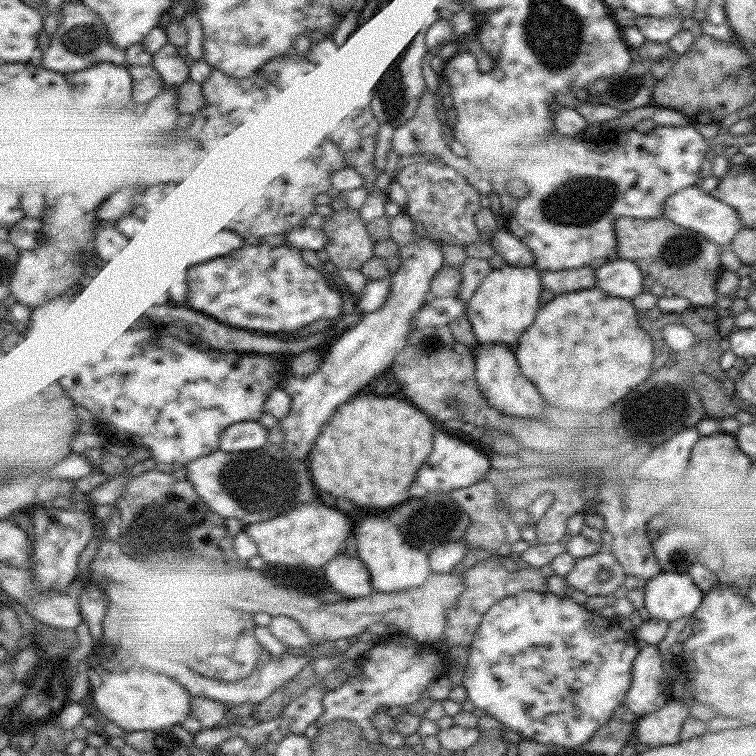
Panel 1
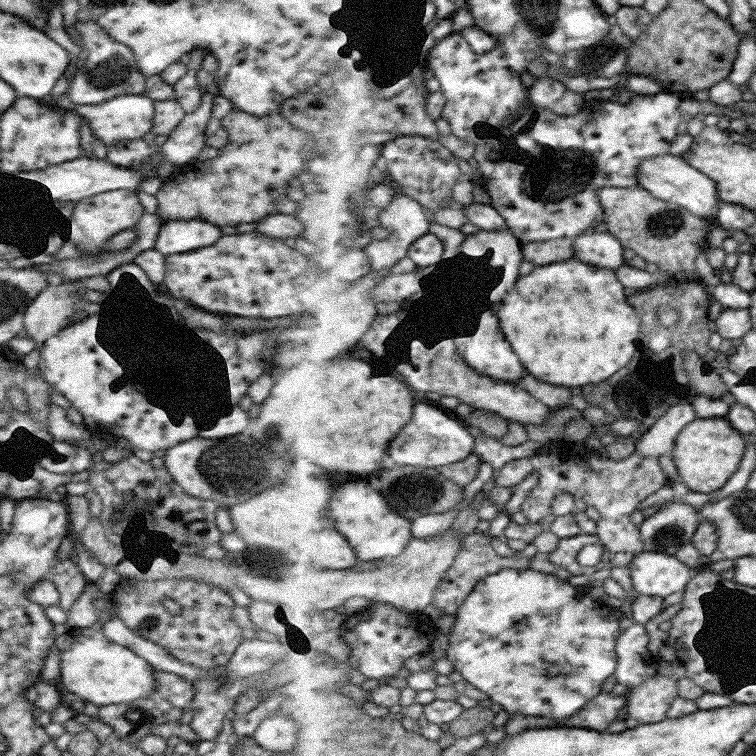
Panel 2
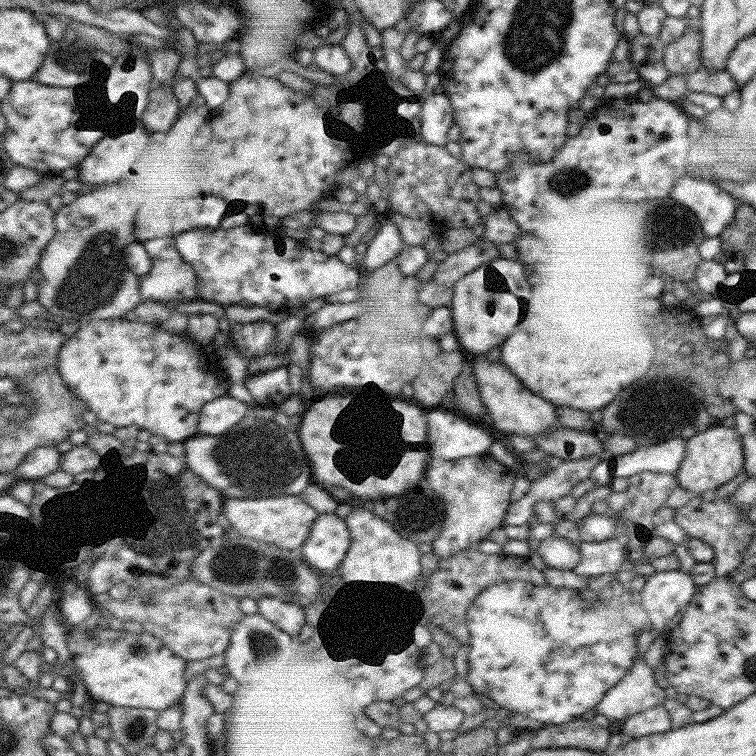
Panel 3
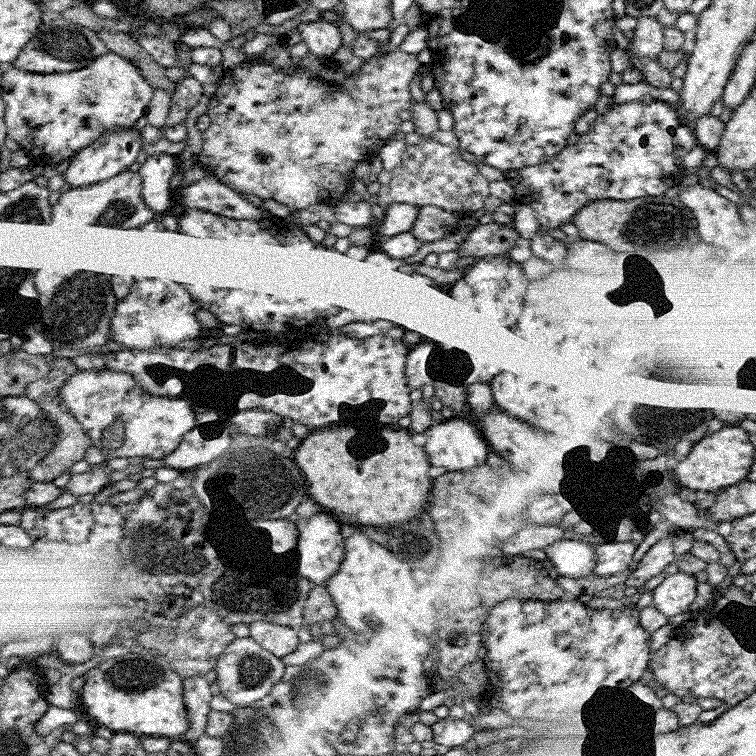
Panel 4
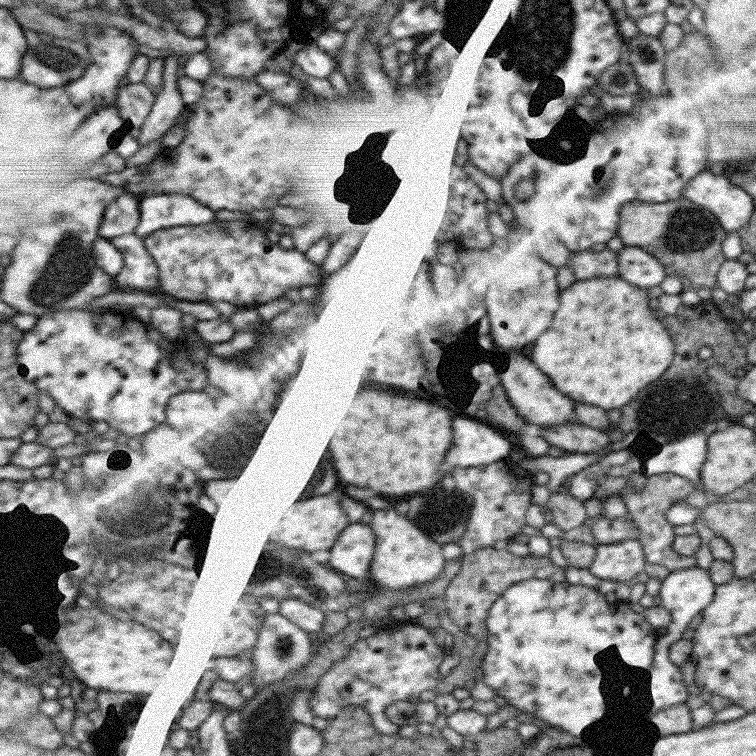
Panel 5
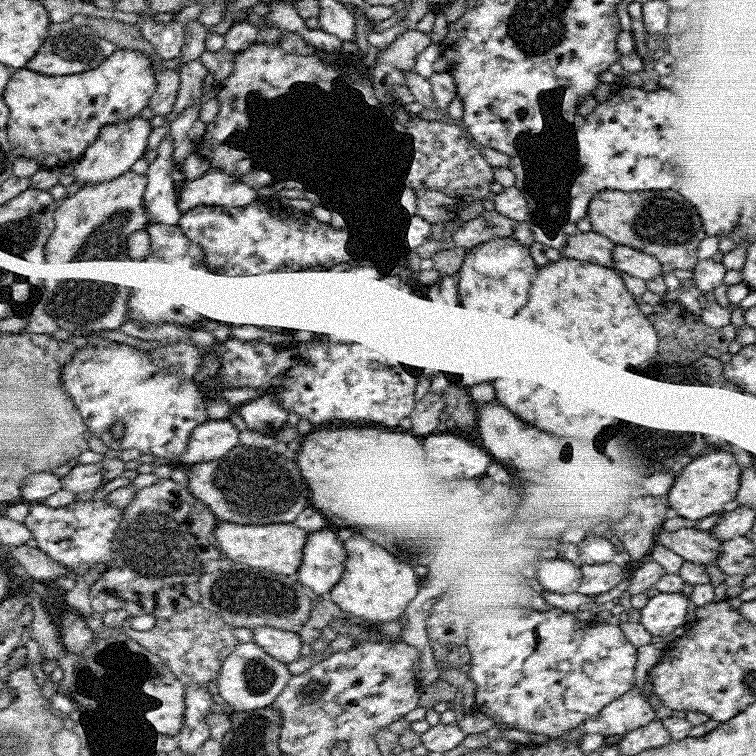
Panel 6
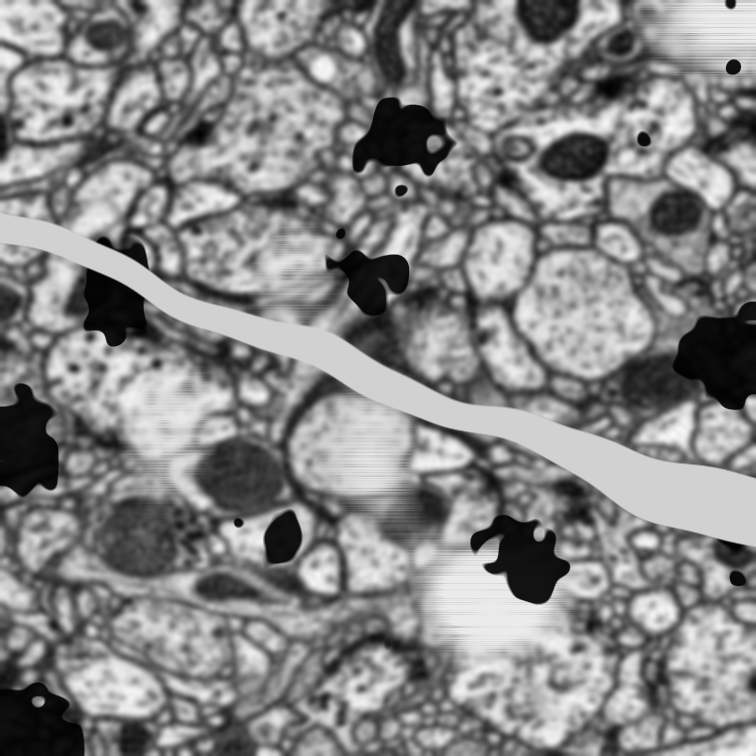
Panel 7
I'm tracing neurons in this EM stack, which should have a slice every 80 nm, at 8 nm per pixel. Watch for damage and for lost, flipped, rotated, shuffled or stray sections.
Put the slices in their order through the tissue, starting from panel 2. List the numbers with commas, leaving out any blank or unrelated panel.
2, 1, 7, 5, 3, 6, 4

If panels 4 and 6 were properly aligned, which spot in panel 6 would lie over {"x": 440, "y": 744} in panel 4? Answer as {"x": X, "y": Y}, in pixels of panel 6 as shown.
{"x": 432, "y": 751}

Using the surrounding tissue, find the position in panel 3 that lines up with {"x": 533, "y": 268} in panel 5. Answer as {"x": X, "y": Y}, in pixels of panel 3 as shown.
{"x": 502, "y": 264}

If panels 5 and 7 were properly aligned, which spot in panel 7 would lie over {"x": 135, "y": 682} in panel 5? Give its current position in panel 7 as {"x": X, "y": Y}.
{"x": 134, "y": 713}

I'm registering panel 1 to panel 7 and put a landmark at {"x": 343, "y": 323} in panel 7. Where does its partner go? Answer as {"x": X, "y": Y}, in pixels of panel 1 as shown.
{"x": 356, "y": 365}

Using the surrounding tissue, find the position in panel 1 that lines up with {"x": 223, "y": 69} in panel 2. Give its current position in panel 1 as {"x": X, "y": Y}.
{"x": 202, "y": 37}

